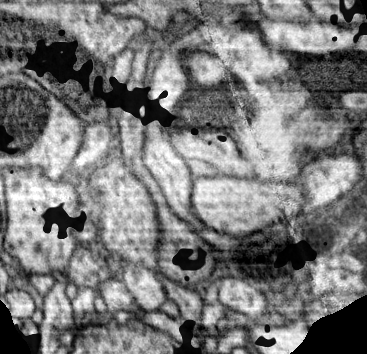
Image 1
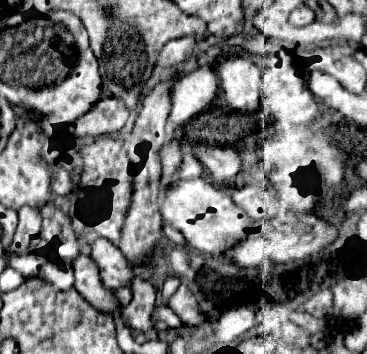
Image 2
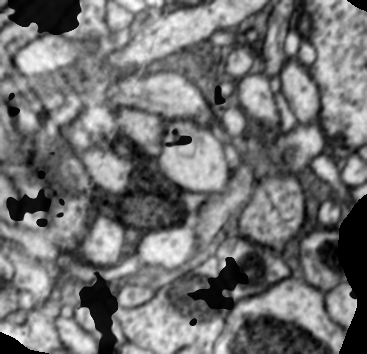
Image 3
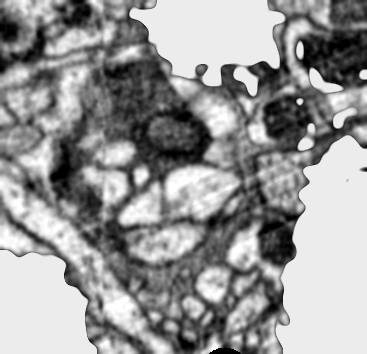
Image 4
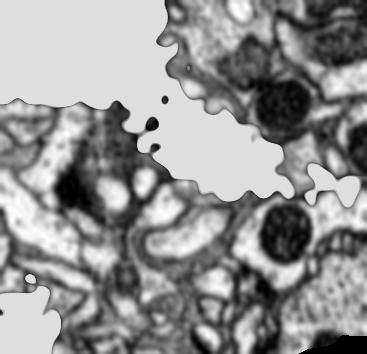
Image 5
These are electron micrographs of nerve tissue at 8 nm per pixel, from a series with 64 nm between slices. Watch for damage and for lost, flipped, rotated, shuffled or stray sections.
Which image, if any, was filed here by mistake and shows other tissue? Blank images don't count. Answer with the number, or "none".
none

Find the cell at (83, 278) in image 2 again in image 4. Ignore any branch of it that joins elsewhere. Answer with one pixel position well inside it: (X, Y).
(255, 303)

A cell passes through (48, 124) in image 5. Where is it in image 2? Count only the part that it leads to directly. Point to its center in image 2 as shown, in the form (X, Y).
(337, 61)

